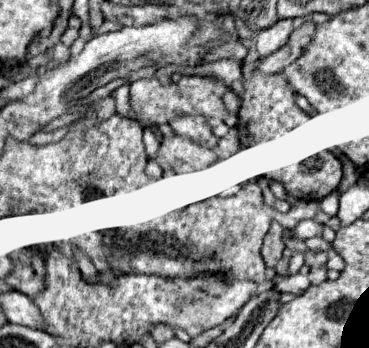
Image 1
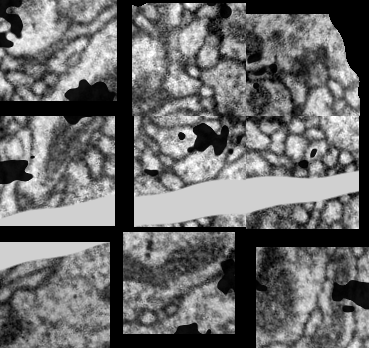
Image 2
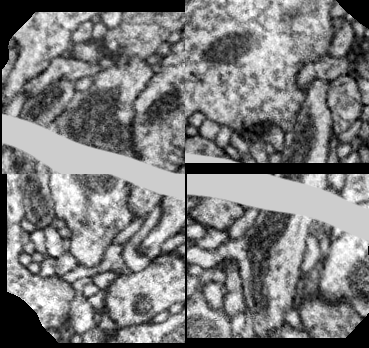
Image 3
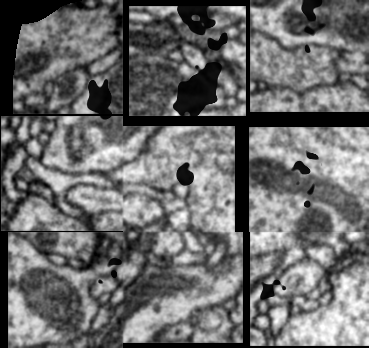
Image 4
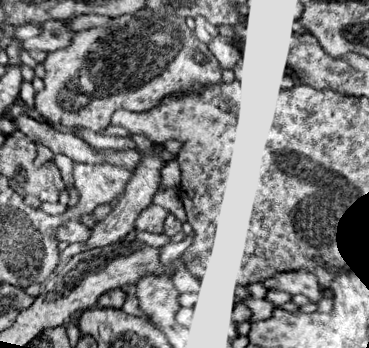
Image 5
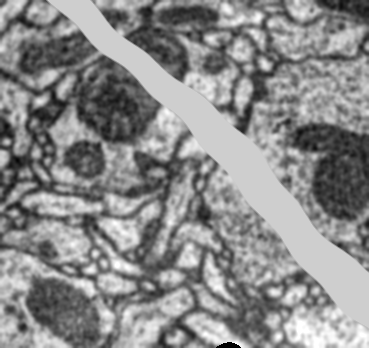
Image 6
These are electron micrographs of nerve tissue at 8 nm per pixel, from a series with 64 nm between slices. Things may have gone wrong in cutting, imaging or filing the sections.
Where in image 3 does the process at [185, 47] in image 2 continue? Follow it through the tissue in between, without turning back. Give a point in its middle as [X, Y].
[234, 303]

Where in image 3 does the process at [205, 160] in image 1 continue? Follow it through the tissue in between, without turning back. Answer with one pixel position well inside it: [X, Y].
[179, 206]

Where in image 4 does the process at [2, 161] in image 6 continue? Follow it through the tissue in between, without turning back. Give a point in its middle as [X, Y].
[6, 138]

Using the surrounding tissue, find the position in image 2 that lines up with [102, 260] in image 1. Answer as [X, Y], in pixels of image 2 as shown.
[151, 300]

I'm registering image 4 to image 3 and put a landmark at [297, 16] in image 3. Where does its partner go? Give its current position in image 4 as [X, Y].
[333, 200]

